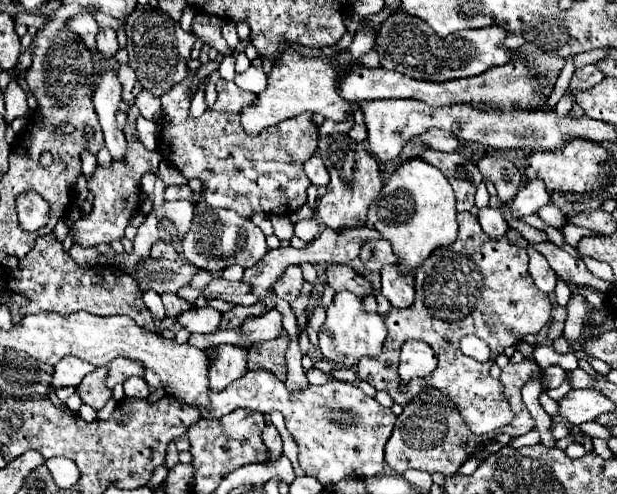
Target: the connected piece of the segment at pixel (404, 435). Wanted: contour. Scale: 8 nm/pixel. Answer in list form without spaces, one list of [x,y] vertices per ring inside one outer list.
[[[427,389],[423,395],[415,397],[397,417],[393,435],[385,445],[385,463],[395,473],[403,473],[405,469],[419,469],[427,473],[455,475],[467,457],[473,455],[475,447],[489,439],[491,435],[471,435],[467,425],[461,421],[459,411],[453,409],[451,399],[447,399],[441,391]]]

